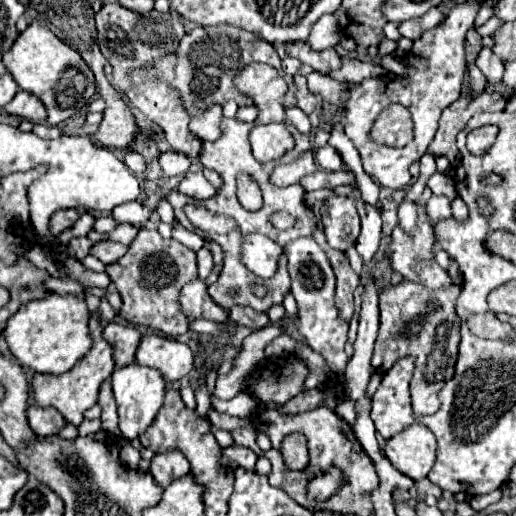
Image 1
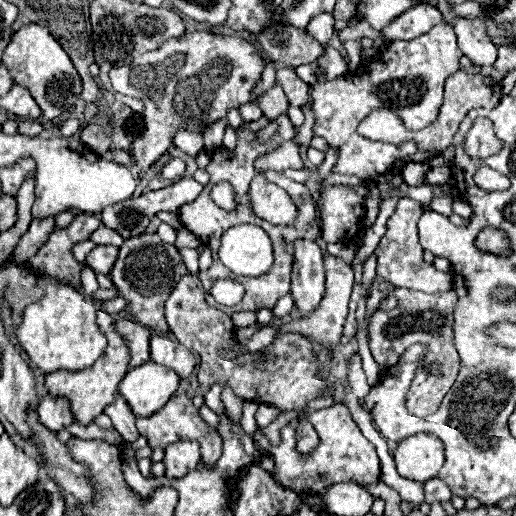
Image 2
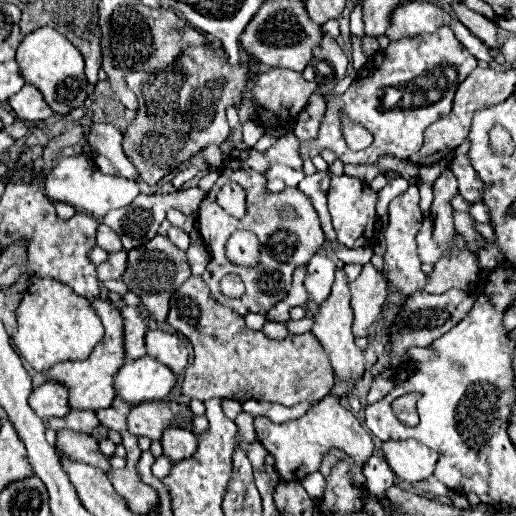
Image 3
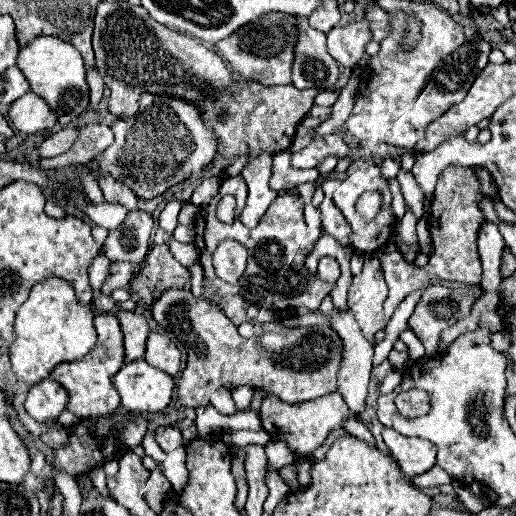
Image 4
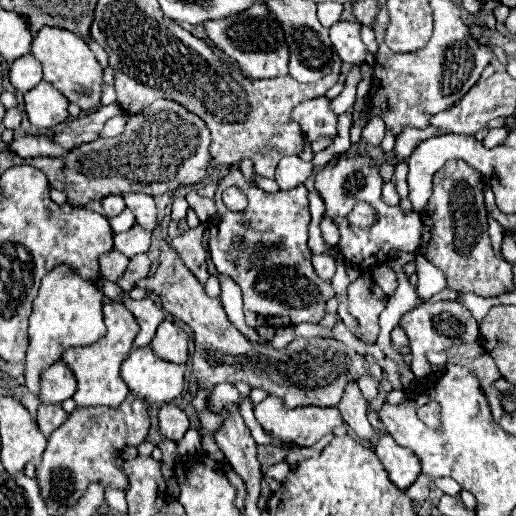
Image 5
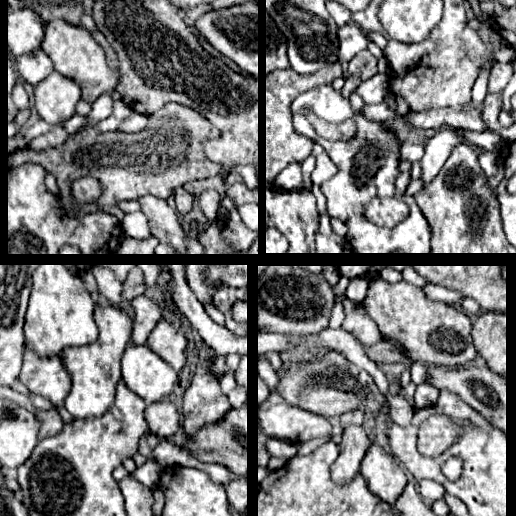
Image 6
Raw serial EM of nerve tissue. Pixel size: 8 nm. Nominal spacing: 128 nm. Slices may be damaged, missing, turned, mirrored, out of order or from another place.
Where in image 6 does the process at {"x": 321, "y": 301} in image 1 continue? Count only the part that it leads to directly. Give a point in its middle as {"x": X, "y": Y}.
{"x": 326, "y": 247}

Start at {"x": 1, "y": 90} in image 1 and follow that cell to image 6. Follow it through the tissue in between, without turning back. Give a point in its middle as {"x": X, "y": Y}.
{"x": 34, "y": 68}

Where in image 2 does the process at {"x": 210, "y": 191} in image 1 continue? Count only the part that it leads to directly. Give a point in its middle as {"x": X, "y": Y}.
{"x": 130, "y": 219}

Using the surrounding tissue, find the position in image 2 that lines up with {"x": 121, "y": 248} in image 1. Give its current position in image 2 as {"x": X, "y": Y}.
{"x": 114, "y": 247}

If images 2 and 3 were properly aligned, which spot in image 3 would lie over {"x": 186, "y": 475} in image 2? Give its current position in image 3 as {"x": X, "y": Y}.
{"x": 179, "y": 474}

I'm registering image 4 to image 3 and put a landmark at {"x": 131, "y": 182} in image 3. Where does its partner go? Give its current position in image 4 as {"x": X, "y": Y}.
{"x": 125, "y": 190}

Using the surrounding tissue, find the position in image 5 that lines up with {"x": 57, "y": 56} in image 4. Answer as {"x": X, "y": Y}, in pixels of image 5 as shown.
{"x": 63, "y": 48}

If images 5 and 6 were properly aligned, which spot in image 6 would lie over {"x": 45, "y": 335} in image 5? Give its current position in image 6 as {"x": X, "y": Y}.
{"x": 34, "y": 341}

